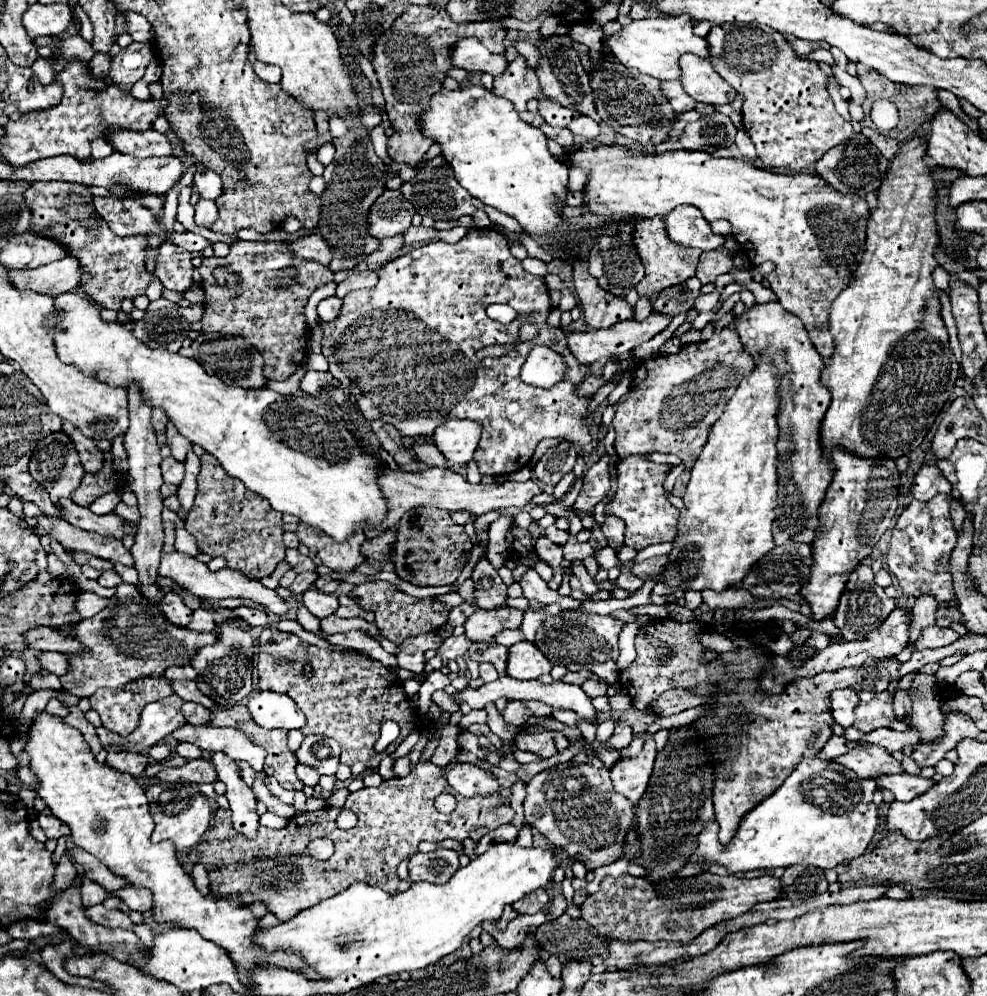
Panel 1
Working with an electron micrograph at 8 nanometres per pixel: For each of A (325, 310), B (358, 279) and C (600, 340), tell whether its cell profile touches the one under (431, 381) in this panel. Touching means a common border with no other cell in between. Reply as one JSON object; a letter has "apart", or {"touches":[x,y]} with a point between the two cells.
{"A":{"touches":[337,315]},"B":{"touches":[365,287]},"C":{"touches":[573,354]}}

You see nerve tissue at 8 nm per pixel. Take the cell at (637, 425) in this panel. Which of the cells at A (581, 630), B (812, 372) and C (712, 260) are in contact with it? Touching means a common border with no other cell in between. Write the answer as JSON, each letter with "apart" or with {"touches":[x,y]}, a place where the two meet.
{"A":"apart","B":{"touches":[743,345]},"C":"apart"}

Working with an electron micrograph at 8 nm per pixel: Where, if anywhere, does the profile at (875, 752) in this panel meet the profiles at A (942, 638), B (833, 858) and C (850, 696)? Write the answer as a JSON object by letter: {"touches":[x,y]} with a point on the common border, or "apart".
{"A":"apart","B":{"touches":[851,770]},"C":"apart"}

